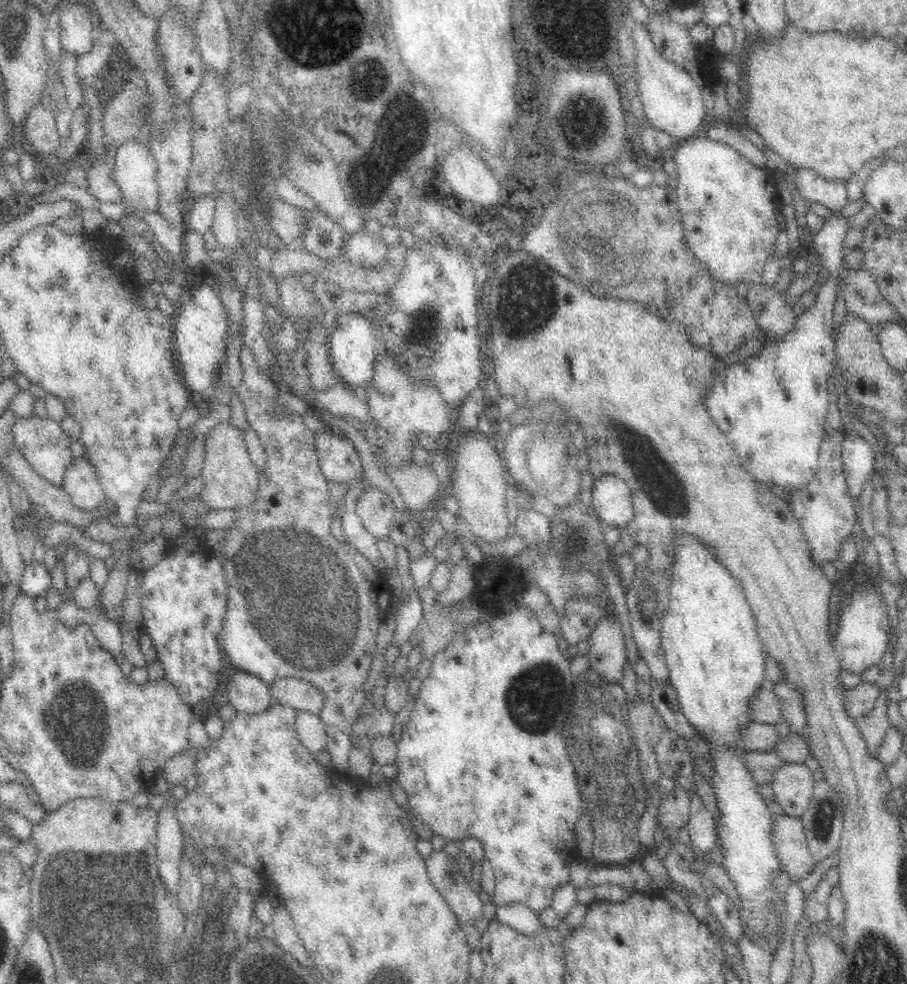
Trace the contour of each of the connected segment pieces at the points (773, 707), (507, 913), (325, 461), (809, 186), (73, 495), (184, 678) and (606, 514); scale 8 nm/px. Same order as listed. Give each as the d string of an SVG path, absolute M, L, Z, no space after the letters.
M766 683L758 686L758 690L748 700L748 717L750 722L773 725L780 721L780 703L772 686Z
M520 902L498 905L496 918L528 936L534 936L541 926L539 913Z
M330 428L316 431L315 451L319 468L329 483L341 483L349 488L363 474L361 457L352 442L336 437Z
M802 169L794 173L796 189L802 197L821 203L836 215L849 206L846 181L828 181L810 169Z
M85 457L74 459L66 472L63 490L72 505L82 511L95 510L106 500L98 473Z
M210 550L192 556L167 552L160 562L144 571L140 590L145 632L153 640L165 676L177 688L179 697L190 707L204 700L212 702L220 686L220 672L224 666L224 651L219 633L226 613L226 585L220 562Z
M603 475L596 480L591 492L592 506L588 515L594 519L621 529L634 517L631 491L620 476Z

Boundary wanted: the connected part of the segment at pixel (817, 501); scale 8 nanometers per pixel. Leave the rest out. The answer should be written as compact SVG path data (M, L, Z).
M837 431L830 437L823 438L819 450L820 464L816 478L810 482L810 486L806 487L802 494L790 496L789 508L798 520L801 529L804 530L810 551L812 551L812 559L820 565L824 561L834 561L837 558L841 545L853 532L852 528L858 518L843 474L841 448L844 437Z

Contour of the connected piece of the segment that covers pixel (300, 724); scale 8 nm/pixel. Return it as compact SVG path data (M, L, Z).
M304 710L297 711L295 731L303 745L312 754L324 754L327 746L327 732L319 714Z

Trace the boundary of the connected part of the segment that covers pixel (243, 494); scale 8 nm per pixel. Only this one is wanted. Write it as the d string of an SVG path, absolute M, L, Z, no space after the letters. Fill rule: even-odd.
M230 421L217 424L203 437L204 454L200 478L203 486L198 502L209 510L227 510L249 506L258 497L258 474L243 439L243 432Z

